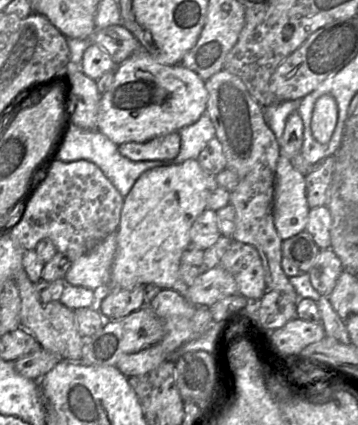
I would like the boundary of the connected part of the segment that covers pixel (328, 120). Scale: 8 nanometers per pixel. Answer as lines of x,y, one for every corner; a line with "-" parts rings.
325,94
317,99
311,119
314,138
327,145
333,135
338,119
338,105
335,98

